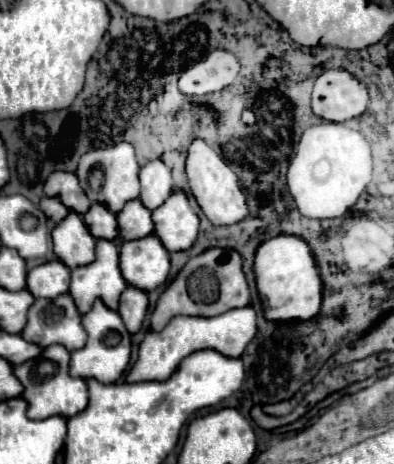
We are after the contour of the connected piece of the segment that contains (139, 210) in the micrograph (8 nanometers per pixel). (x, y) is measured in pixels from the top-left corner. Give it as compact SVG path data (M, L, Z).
M135 199L123 207L123 211L117 215L117 223L119 223L117 243L143 239L153 233L151 211L147 211L139 199Z

